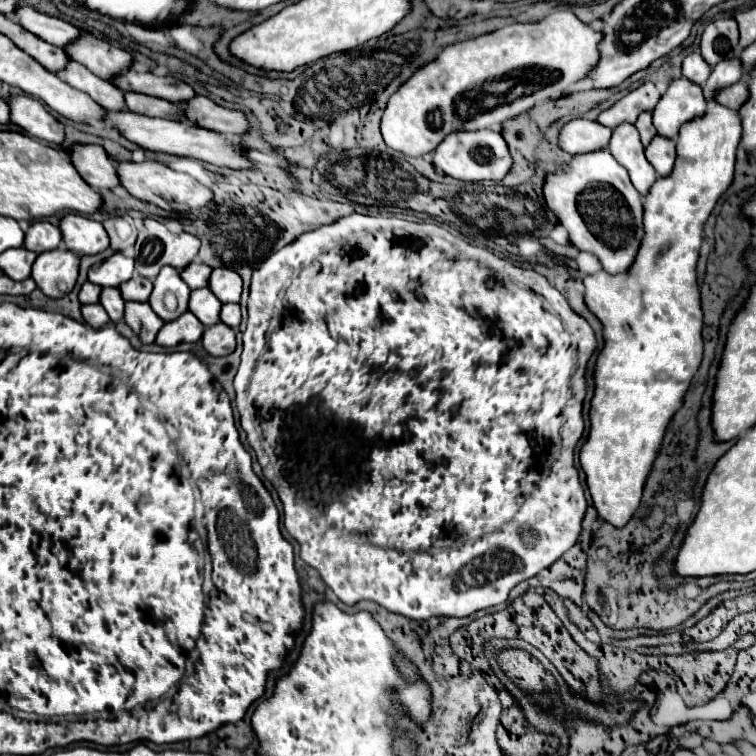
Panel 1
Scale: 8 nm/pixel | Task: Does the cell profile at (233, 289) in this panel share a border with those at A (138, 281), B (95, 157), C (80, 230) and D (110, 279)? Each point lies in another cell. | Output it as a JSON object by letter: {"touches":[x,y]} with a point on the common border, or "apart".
{"A":"apart","B":"apart","C":"apart","D":"apart"}

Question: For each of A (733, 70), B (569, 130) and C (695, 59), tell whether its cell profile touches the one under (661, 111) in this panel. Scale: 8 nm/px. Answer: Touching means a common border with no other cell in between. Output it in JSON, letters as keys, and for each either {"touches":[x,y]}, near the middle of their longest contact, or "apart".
{"A":{"touches":[703,94]},"B":"apart","C":{"touches":[691,80]}}

